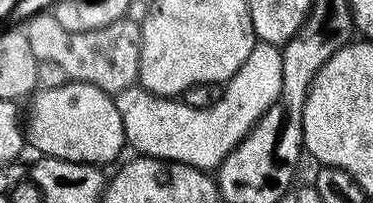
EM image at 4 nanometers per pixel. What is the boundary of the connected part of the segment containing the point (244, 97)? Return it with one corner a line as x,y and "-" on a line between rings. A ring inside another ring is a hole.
260,40
254,41
251,48
251,56
235,72
235,76
224,83
221,91
221,99
207,108
191,108
182,100
161,98
158,94
152,94
141,85
129,86
126,90
120,90
115,95
115,101
119,108
119,120
123,120
123,132
126,143
134,146
138,155
146,158
166,158
169,162
182,162
188,166
194,166
197,170
206,172
216,171
221,161
233,151
239,143
246,138
255,123
261,119
275,104
275,100
281,95
283,88
283,56
281,47
272,46

